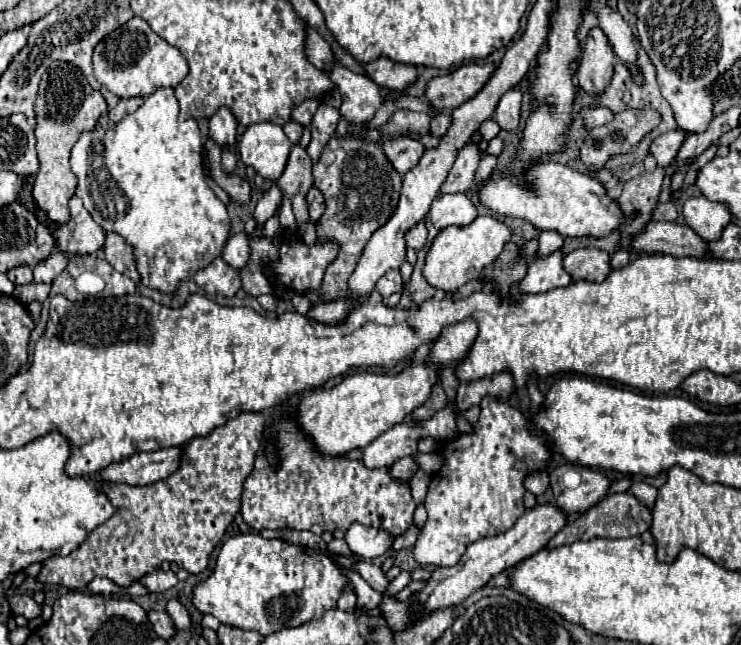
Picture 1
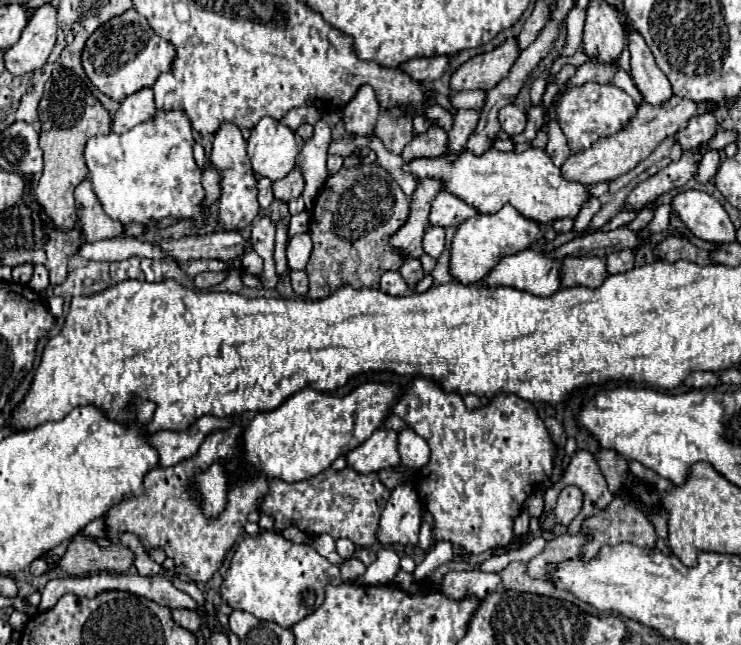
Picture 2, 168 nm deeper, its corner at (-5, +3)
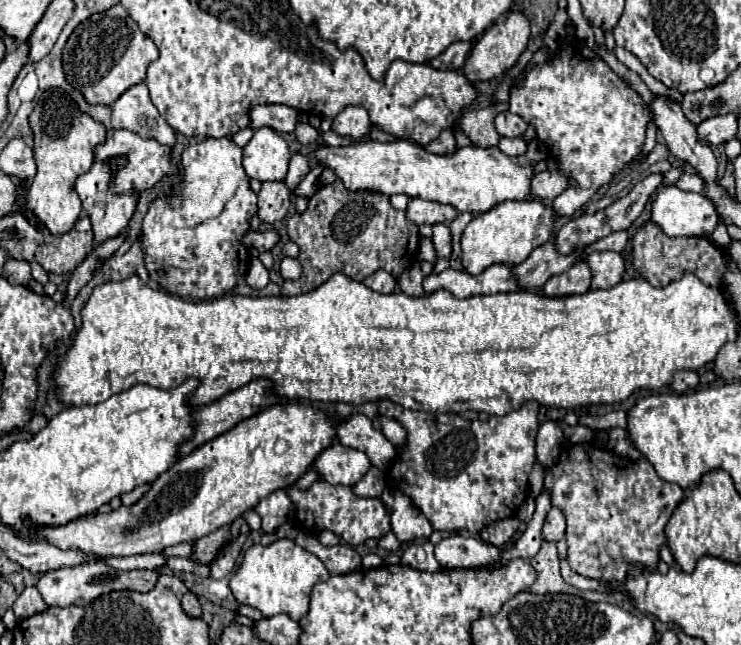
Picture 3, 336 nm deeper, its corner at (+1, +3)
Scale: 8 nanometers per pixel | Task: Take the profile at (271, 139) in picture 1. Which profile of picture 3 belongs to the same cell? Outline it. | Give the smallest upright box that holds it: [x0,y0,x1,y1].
[244,128,292,182]

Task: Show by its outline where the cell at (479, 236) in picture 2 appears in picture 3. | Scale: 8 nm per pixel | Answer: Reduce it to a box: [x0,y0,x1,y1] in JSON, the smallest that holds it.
[462,200,556,274]

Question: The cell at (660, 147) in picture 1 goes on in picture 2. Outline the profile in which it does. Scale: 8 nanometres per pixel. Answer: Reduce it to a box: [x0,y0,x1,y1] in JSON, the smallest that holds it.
[676,112,718,150]

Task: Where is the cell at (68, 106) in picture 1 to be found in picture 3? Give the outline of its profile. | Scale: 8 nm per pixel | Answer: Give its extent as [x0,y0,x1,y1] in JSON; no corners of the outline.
[28,90,104,234]

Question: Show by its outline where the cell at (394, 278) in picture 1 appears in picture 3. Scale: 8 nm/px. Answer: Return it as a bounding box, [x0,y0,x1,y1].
[364,270,396,294]

